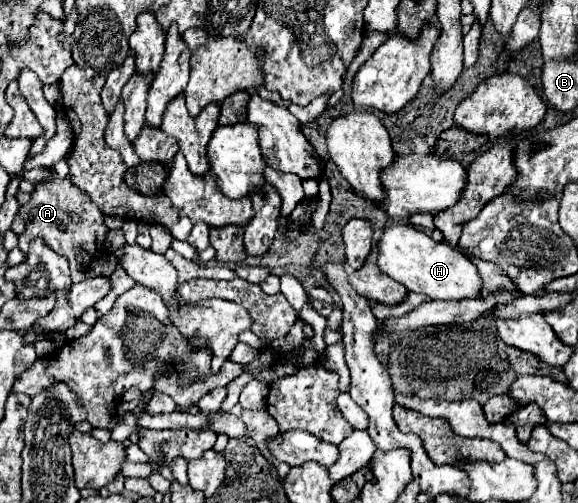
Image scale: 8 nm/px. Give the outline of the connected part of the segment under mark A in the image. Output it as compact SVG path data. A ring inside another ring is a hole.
M50 169L50 179L44 183L38 183L32 191L32 199L20 207L18 215L24 221L24 233L18 235L18 249L26 255L30 241L40 237L44 239L44 243L48 243L48 247L52 247L52 251L56 251L58 255L64 255L70 261L70 271L72 271L72 281L84 281L90 279L90 263L98 257L104 255L106 251L106 235L108 235L108 227L104 223L104 213L88 199L88 195L84 195L80 191L80 187L76 187L72 183L72 177L64 177L60 179L58 173L54 169ZM78 215L78 221L74 221L72 217Z

